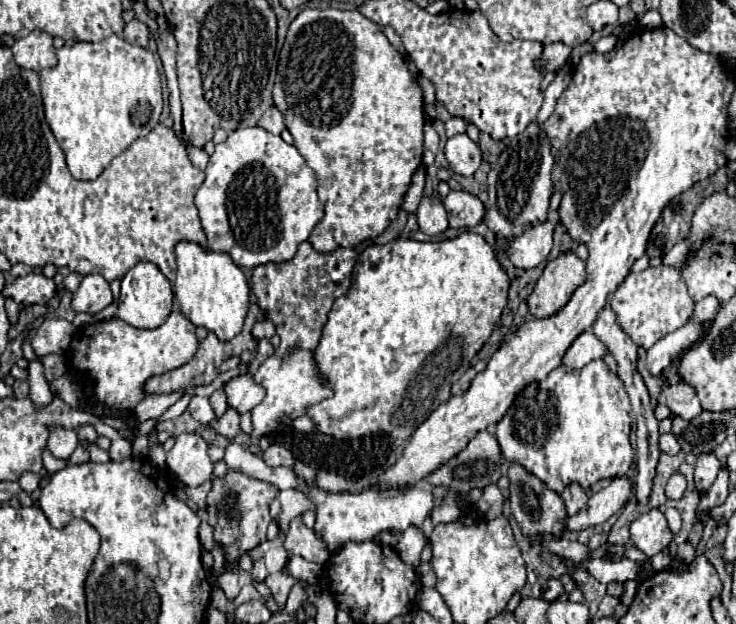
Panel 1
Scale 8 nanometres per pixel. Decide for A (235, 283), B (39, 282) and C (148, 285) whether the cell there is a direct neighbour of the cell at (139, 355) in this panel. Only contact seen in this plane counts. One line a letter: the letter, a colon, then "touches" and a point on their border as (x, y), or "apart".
A: touches (188, 319)
B: apart
C: touches (142, 328)

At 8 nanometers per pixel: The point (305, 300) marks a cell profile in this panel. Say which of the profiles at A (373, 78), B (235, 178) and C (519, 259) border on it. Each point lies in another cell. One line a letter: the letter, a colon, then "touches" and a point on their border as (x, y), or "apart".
A: touches (327, 252)
B: touches (282, 261)
C: apart

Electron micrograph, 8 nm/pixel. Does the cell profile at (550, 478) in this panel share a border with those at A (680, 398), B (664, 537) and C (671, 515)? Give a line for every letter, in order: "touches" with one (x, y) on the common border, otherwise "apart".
A: apart
B: apart
C: apart

